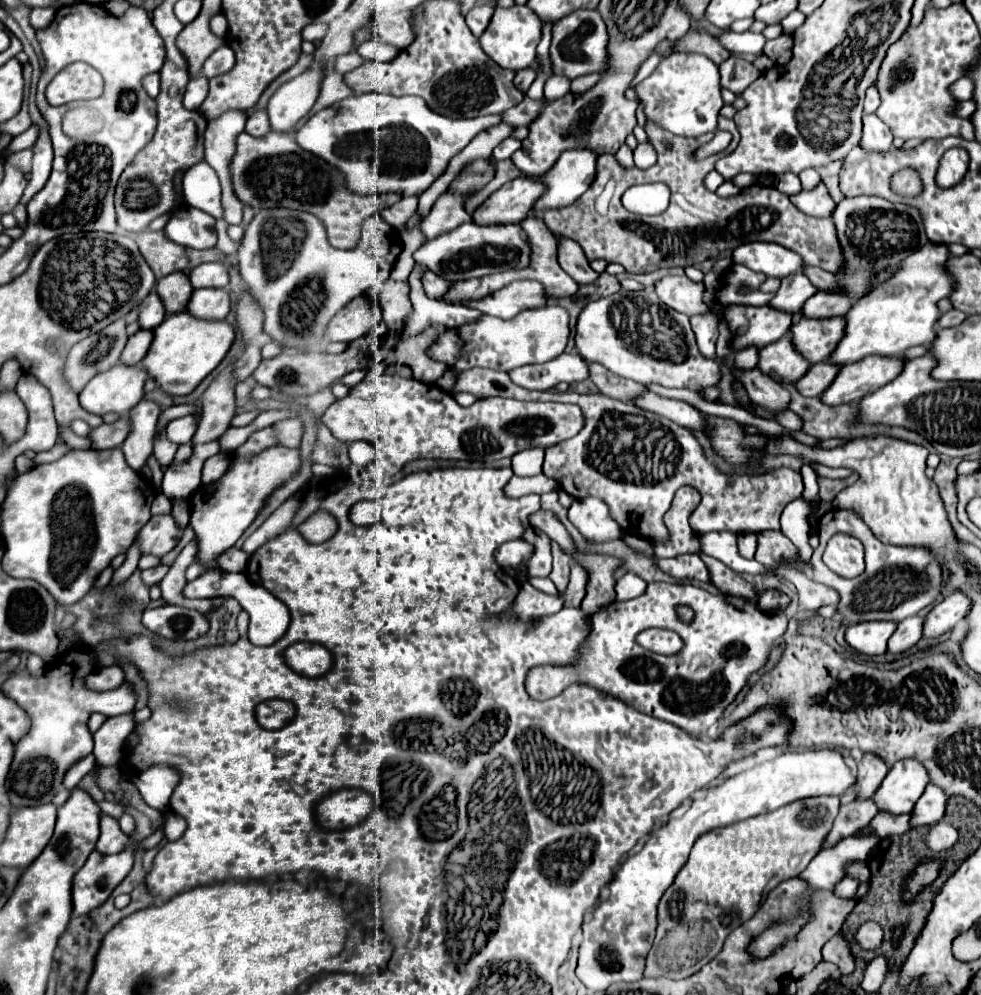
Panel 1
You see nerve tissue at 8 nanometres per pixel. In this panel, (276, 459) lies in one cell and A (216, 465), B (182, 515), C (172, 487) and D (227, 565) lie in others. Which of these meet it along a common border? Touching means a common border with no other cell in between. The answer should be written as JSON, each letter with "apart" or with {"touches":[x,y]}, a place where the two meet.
{"A":{"touches":[217,480]},"B":{"touches":[190,510]},"C":{"touches":[195,491]},"D":{"touches":[221,554]}}

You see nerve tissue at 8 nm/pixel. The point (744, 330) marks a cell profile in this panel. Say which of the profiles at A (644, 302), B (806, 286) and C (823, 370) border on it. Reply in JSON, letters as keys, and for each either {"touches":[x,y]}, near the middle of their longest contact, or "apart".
{"A":"apart","B":{"touches":[782,309]},"C":"apart"}

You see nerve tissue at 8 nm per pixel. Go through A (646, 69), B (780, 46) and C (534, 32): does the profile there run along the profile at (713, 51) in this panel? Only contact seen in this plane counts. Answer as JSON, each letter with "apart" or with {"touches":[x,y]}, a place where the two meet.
{"A":{"touches":[658,54]},"B":"apart","C":"apart"}

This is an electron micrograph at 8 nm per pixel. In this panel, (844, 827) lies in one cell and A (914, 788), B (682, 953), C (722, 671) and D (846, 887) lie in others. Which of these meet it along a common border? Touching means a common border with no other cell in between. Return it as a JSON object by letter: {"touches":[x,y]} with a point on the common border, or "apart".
{"A":{"touches":[875,803]},"B":{"touches":[832,825]},"C":"apart","D":"apart"}

